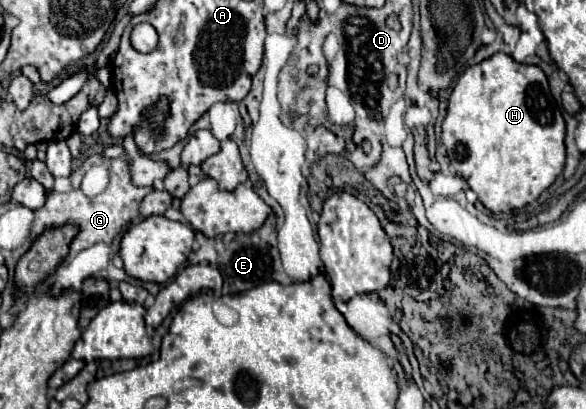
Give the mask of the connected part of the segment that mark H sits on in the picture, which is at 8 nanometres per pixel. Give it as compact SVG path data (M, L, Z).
M504 52L466 68L448 100L448 112L442 122L442 142L456 172L478 194L480 202L494 214L526 206L546 190L564 170L564 118L560 106L554 102L548 80L538 66L520 64Z

